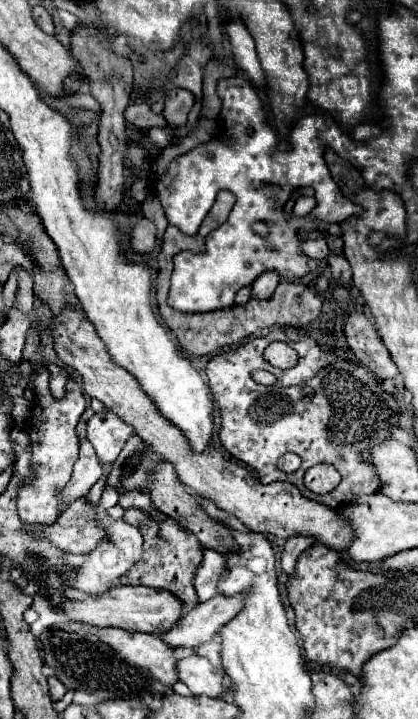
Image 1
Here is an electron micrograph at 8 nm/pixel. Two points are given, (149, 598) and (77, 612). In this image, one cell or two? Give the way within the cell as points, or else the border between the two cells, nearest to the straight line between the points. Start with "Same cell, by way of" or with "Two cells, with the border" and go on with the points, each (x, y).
Same cell, by way of (114, 605)

